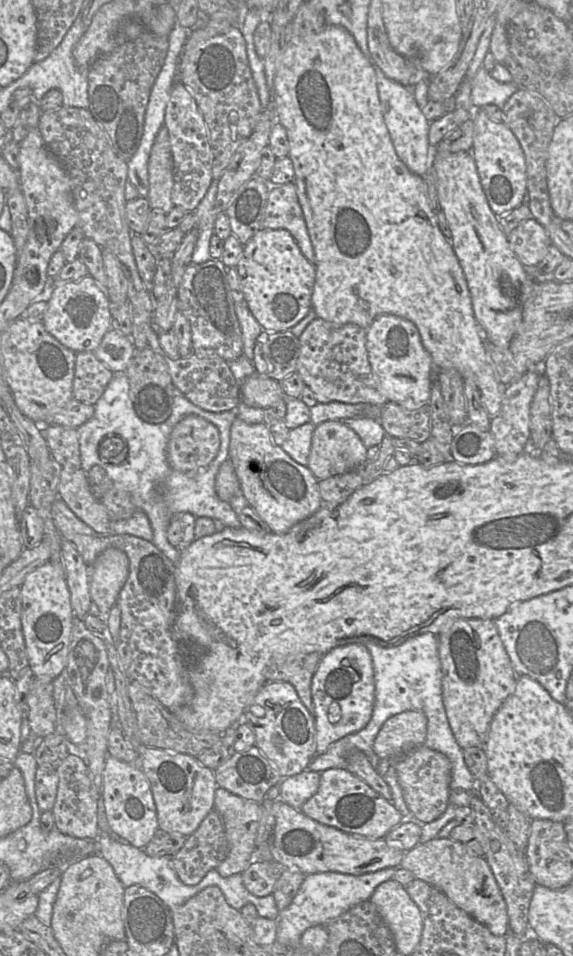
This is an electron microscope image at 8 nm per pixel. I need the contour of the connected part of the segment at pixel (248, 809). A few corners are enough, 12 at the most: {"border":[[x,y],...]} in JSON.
{"border":[[217,787],[214,810],[229,843],[216,868],[242,873],[254,859],[261,804]]}

